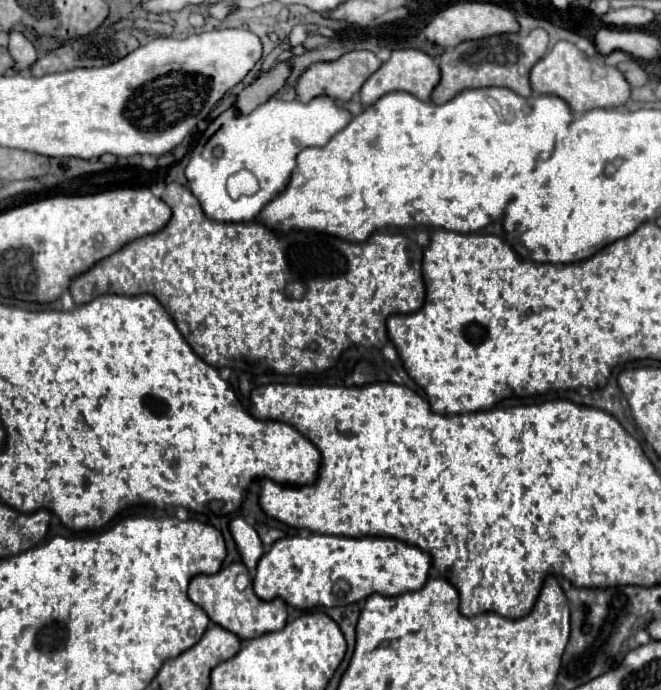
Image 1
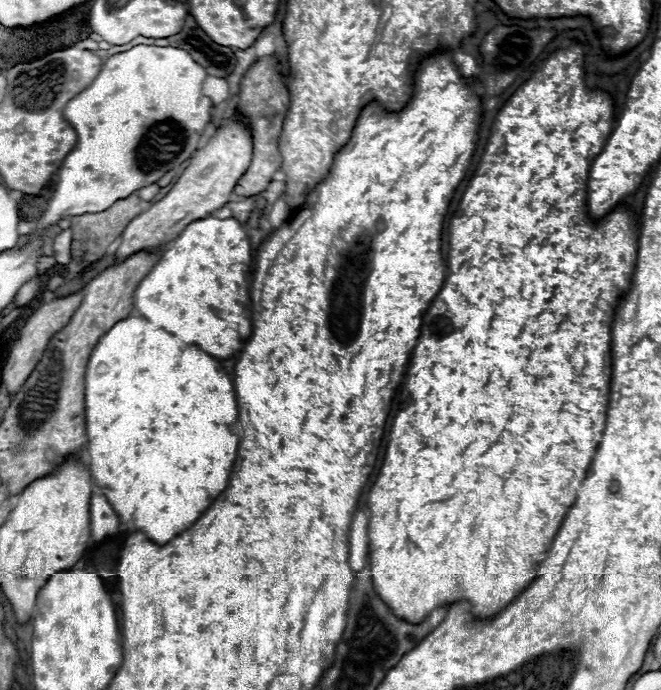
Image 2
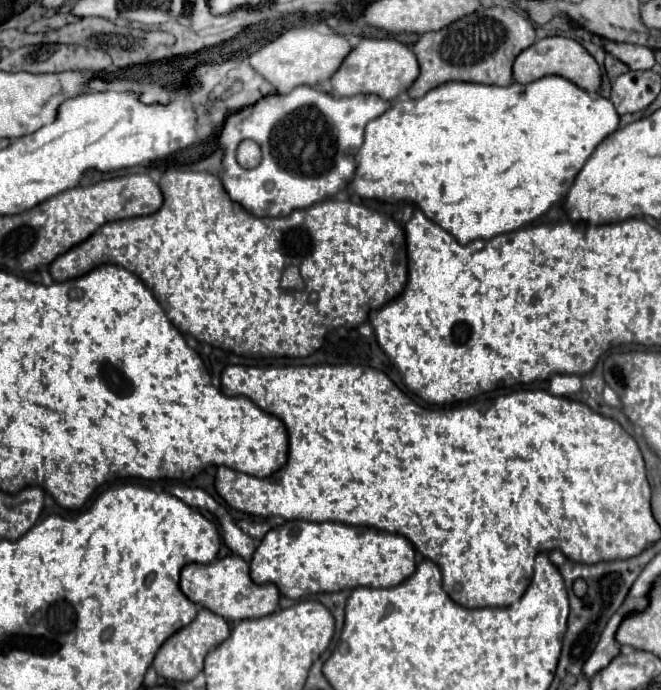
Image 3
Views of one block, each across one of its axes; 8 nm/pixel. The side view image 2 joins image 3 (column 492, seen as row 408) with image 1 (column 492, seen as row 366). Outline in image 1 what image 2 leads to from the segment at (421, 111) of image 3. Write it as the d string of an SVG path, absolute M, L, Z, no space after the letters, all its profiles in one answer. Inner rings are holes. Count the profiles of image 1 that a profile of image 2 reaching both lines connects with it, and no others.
M472 88L472 90L462 90L456 94L452 100L444 104L432 104L432 102L422 102L416 96L408 92L390 92L382 96L376 104L368 106L362 114L354 116L354 120L340 130L326 146L322 148L304 148L298 154L298 164L294 168L292 180L284 192L280 192L260 214L262 224L268 224L268 228L276 228L276 232L288 232L288 228L308 228L316 232L328 232L332 236L344 236L344 240L352 242L364 242L376 228L386 228L386 226L434 226L434 228L444 228L460 234L476 232L482 230L484 226L502 220L504 210L508 202L516 196L516 176L532 172L534 166L540 160L546 160L556 144L556 136L562 128L566 128L574 120L574 112L570 110L568 102L562 100L560 96L550 96L550 94L532 94L528 98L518 96L510 88Z

